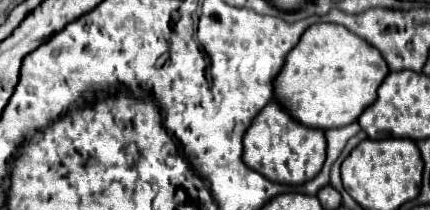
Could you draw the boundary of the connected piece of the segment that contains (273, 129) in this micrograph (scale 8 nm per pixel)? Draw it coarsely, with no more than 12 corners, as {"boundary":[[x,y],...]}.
{"boundary":[[271,100],[243,136],[243,162],[301,184],[325,162],[325,134]]}

